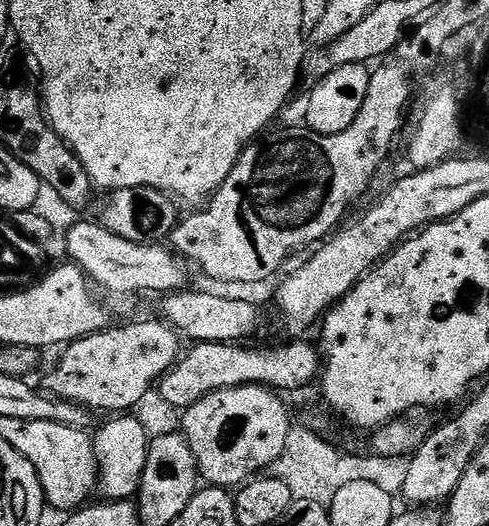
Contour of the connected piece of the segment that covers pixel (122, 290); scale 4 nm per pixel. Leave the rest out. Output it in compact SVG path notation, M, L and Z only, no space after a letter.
M80 220L77 225L66 230L65 237L67 237L67 253L71 256L68 258L78 265L98 288L100 285L101 288L108 289L111 293L120 293L123 297L129 296L130 293L147 292L166 295L178 293L188 288L188 262L184 261L174 249L163 243L144 243L138 245L129 239L121 239L121 235L113 235L113 231L109 231L102 223L92 221Z

